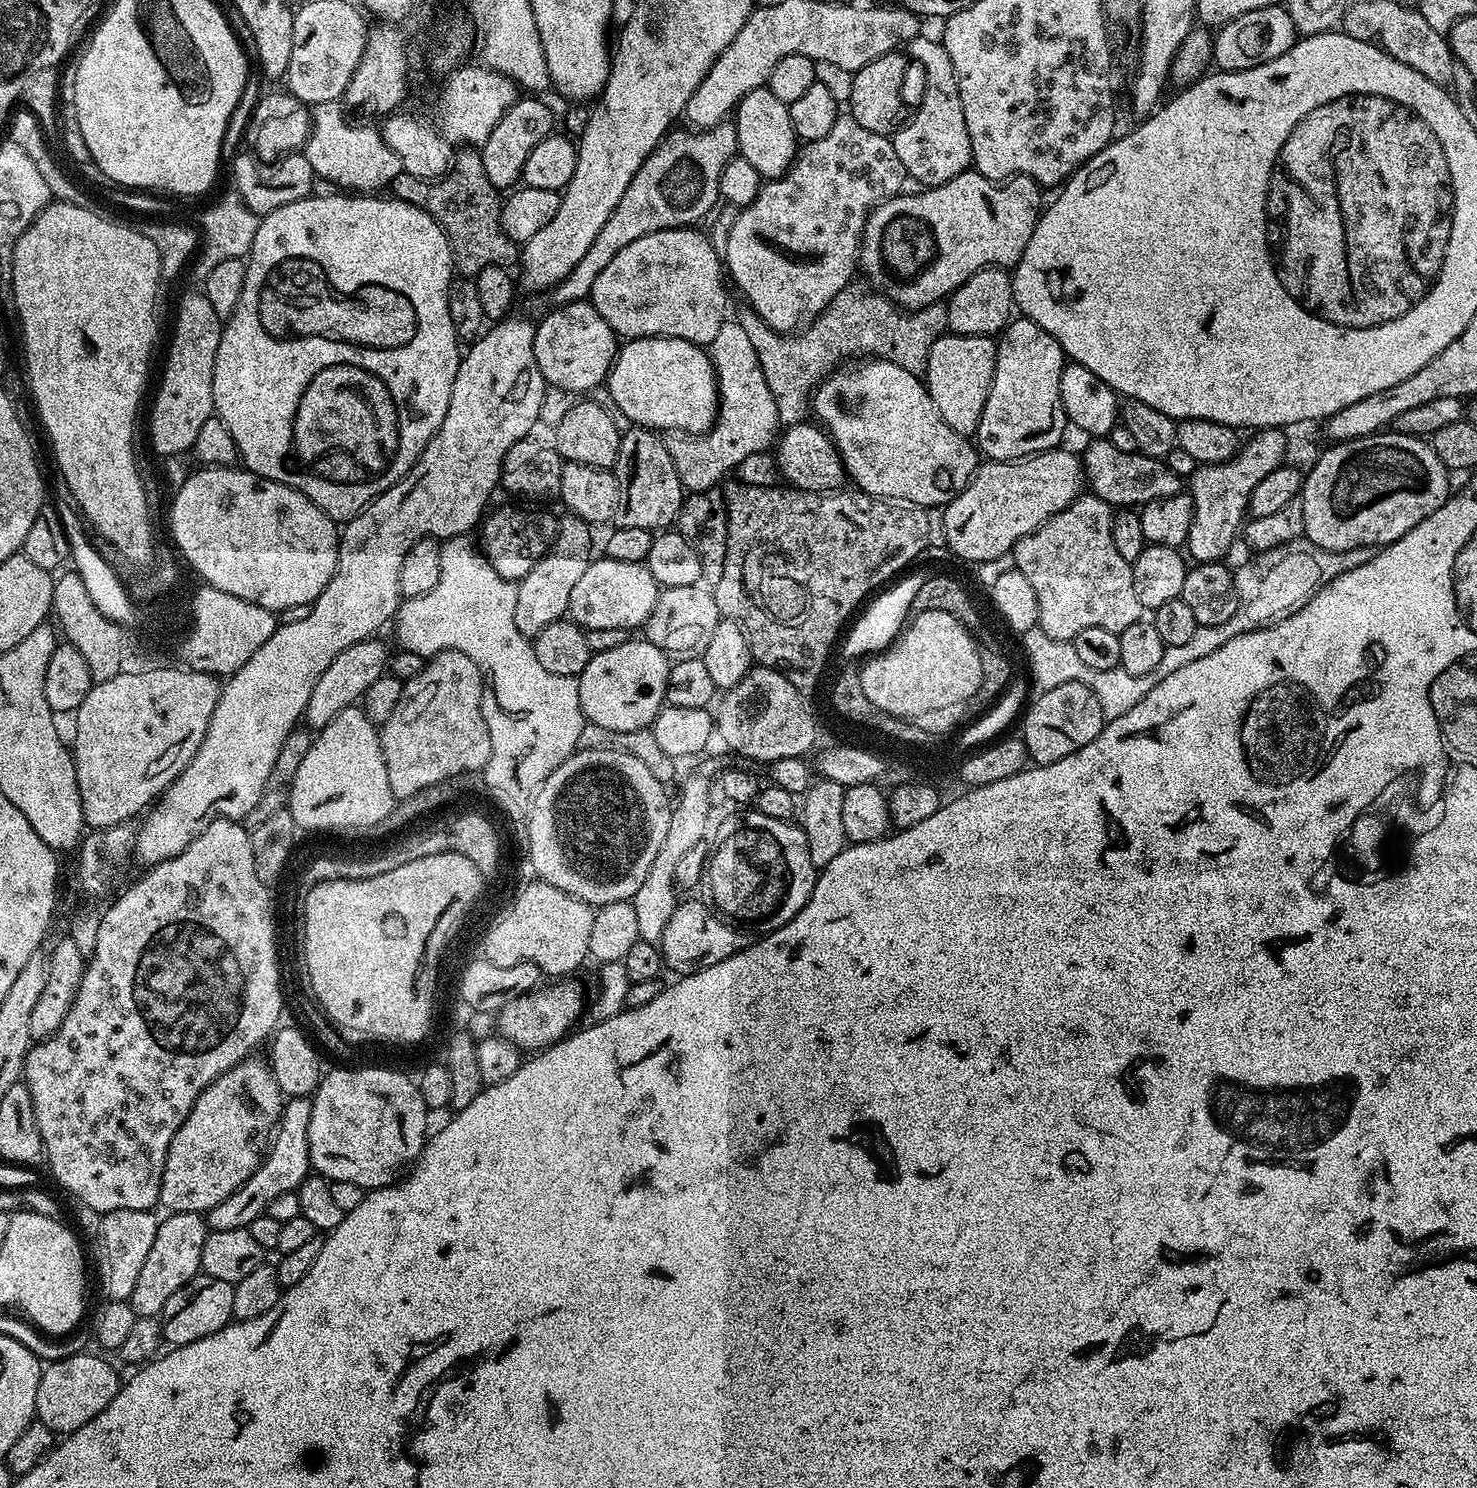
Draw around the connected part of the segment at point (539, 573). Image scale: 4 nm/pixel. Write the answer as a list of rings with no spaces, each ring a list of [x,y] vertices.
[[[564,514],[559,517],[556,537],[541,558],[516,584],[516,601],[514,602],[514,626],[523,636],[534,638],[550,626],[550,622],[561,619],[567,613],[570,593],[574,590],[578,578],[586,574],[586,566],[592,563],[592,532],[588,523],[577,516]]]

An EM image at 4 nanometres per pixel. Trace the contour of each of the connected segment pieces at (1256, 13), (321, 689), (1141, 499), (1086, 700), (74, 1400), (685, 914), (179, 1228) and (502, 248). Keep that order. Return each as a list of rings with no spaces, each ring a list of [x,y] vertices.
[[[1279,3],[1258,10],[1250,10],[1250,14],[1242,14],[1230,23],[1223,25],[1214,36],[1212,60],[1221,72],[1241,72],[1254,66],[1262,66],[1290,50],[1298,39],[1294,22],[1290,22],[1287,7]]]
[[[369,638],[342,650],[326,670],[322,670],[322,678],[314,682],[314,690],[310,690],[310,702],[306,702],[303,719],[308,720],[307,727],[319,730],[327,726],[342,710],[353,707],[363,697],[364,692],[374,682],[374,678],[385,675],[390,664],[390,648],[380,638]]]
[[[1096,438],[1091,443],[1082,452],[1086,484],[1091,495],[1102,498],[1107,504],[1120,510],[1132,510],[1154,498],[1170,498],[1181,492],[1182,477],[1174,474],[1163,459],[1144,456],[1138,451],[1118,450],[1118,446],[1114,446],[1108,438]]]
[[[1066,682],[1062,686],[1054,686],[1054,690],[1040,692],[1037,697],[1032,705],[1027,705],[1022,716],[1024,748],[1033,765],[1058,762],[1058,758],[1066,758],[1066,754],[1082,750],[1082,746],[1094,742],[1104,728],[1106,721],[1102,714],[1102,702],[1098,702],[1094,690],[1082,682]]]
[[[68,1356],[65,1360],[56,1360],[40,1373],[35,1419],[57,1434],[73,1432],[86,1426],[86,1422],[90,1422],[98,1414],[102,1414],[102,1410],[106,1410],[106,1406],[114,1402],[121,1387],[117,1369],[113,1366],[111,1368],[100,1356]]]
[[[681,899],[676,905],[674,914],[670,914],[666,928],[662,930],[662,938],[658,947],[663,967],[667,971],[669,968],[670,971],[676,972],[675,974],[680,976],[689,976],[692,972],[700,972],[704,968],[714,966],[734,954],[738,954],[750,943],[747,931],[741,930],[735,923],[721,918],[703,899],[701,900]]]
[[[174,1212],[165,1217],[156,1225],[154,1246],[150,1246],[150,1254],[146,1254],[146,1263],[142,1265],[134,1286],[130,1303],[137,1317],[159,1317],[172,1295],[195,1280],[200,1272],[202,1246],[206,1246],[210,1231],[207,1219],[198,1212]]]
[[[461,147],[455,153],[454,167],[439,180],[423,180],[409,172],[400,172],[392,180],[390,192],[395,199],[405,200],[433,216],[452,247],[452,262],[461,277],[474,278],[486,266],[517,263],[518,246],[500,225],[501,193],[486,178],[482,158],[475,147]]]

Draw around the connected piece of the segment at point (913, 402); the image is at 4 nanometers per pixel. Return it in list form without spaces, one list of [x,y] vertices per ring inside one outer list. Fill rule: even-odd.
[[[868,358],[863,362],[852,362],[849,364],[852,364],[849,368],[840,366],[827,373],[821,379],[820,383],[816,385],[810,397],[811,411],[814,413],[814,416],[816,412],[817,418],[815,417],[815,419],[826,429],[832,445],[835,446],[840,460],[844,463],[844,471],[847,479],[851,483],[853,480],[856,483],[853,485],[868,496],[880,496],[883,500],[895,500],[905,504],[922,504],[926,508],[947,506],[970,483],[976,474],[978,467],[978,459],[976,460],[976,456],[978,457],[978,452],[974,447],[973,441],[969,437],[950,430],[950,426],[946,426],[942,414],[938,414],[938,406],[934,406],[934,398],[930,398],[927,383],[917,373],[906,370],[902,366],[898,366],[889,360],[878,360],[875,358]]]

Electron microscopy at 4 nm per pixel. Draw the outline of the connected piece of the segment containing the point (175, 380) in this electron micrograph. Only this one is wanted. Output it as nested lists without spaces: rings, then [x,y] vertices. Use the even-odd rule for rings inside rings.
[[[203,291],[188,292],[180,300],[180,309],[176,312],[176,329],[172,332],[172,345],[168,348],[168,361],[164,364],[164,377],[160,380],[160,389],[156,392],[156,405],[152,408],[152,417],[148,420],[148,436],[152,439],[152,448],[160,455],[160,458],[169,456],[184,456],[191,453],[196,446],[196,439],[202,430],[202,426],[206,426],[208,420],[214,416],[214,358],[218,354],[218,342],[222,331],[222,322],[218,318],[218,314],[214,314],[214,306],[210,306],[210,302],[205,298]]]

